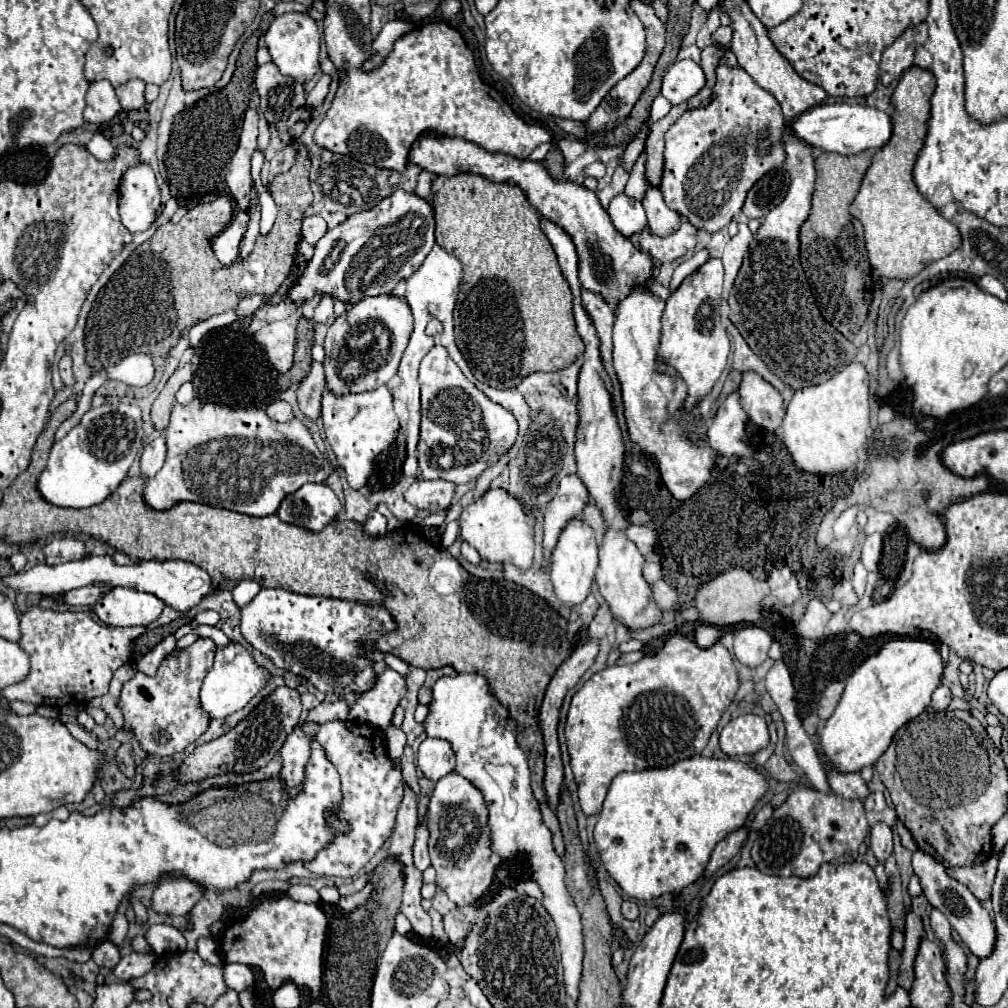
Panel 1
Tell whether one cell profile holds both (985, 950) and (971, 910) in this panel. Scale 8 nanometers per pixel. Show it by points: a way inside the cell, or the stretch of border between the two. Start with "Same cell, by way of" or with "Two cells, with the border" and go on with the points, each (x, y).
Same cell, by way of (984, 928)

